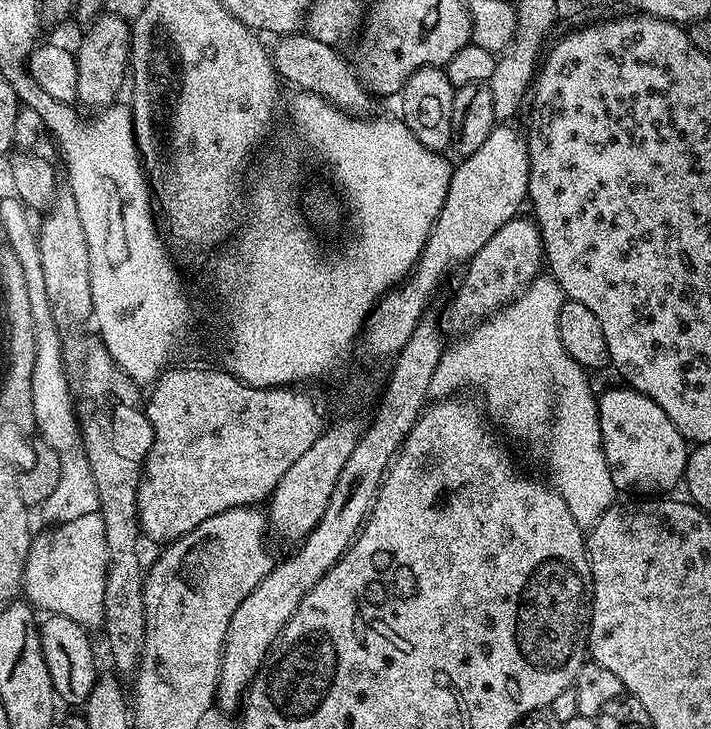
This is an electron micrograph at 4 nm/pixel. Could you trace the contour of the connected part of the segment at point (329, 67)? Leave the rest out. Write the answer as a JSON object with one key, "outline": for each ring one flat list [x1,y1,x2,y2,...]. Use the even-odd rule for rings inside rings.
{"outline":[[297,30,279,37,276,45,271,45,270,55,281,81,293,84,293,89,302,92,313,92,328,100,336,108,349,114,368,114,372,108,373,93,364,87,360,77,356,75,351,63,339,56,333,45,322,42,318,38]]}

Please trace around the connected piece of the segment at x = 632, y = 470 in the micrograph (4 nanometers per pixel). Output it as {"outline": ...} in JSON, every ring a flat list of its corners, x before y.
{"outline":[[619,386,609,392,600,392,598,403,600,405,600,433,602,434,602,450,606,454,606,466,610,466,610,478,614,482,617,493,636,492,640,498,660,498,671,490,675,484,679,485,684,479,684,471,688,465,690,451,689,441,684,435,666,418,666,410,658,406,646,394,636,392,633,388]]}

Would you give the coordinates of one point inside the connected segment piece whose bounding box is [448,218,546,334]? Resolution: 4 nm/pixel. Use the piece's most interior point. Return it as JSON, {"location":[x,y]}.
{"location":[500,272]}

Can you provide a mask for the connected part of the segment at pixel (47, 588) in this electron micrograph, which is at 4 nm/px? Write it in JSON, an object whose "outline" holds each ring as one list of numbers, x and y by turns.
{"outline":[[99,512,82,514,82,518,74,518,65,524,57,524,33,539,28,557,24,563,23,599,33,609,44,614,64,615,80,623,87,630,99,629,104,622,104,595,106,594,106,574,108,559,106,558,106,526]]}

